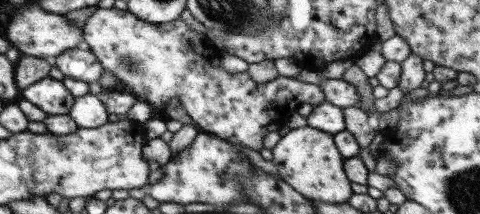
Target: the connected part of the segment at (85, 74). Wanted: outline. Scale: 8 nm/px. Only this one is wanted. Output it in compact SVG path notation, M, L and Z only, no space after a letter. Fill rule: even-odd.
M79 48L67 50L52 59L55 67L63 72L66 78L81 80L87 84L99 83L104 73L102 64L90 50L79 50Z

